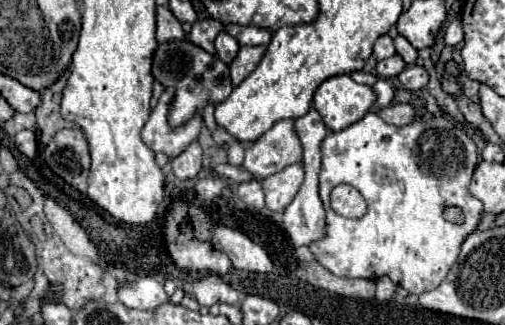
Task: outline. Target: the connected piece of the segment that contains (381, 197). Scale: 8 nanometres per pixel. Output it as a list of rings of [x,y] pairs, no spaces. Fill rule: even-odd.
[[[367,113],[357,123],[343,131],[335,131],[325,137],[323,165],[319,171],[319,197],[327,211],[325,237],[311,243],[309,249],[319,265],[337,277],[347,279],[381,279],[389,277],[395,285],[401,285],[413,295],[435,289],[455,265],[459,247],[467,235],[471,235],[483,217],[483,203],[469,193],[471,177],[477,169],[477,145],[465,133],[465,129],[447,115],[433,115],[431,119],[415,117],[405,127],[385,123],[379,115]],[[347,183],[359,189],[367,201],[367,215],[363,219],[339,217],[329,205],[329,193],[335,185]],[[447,207],[459,207],[465,215],[463,225],[449,223],[443,213]]]

